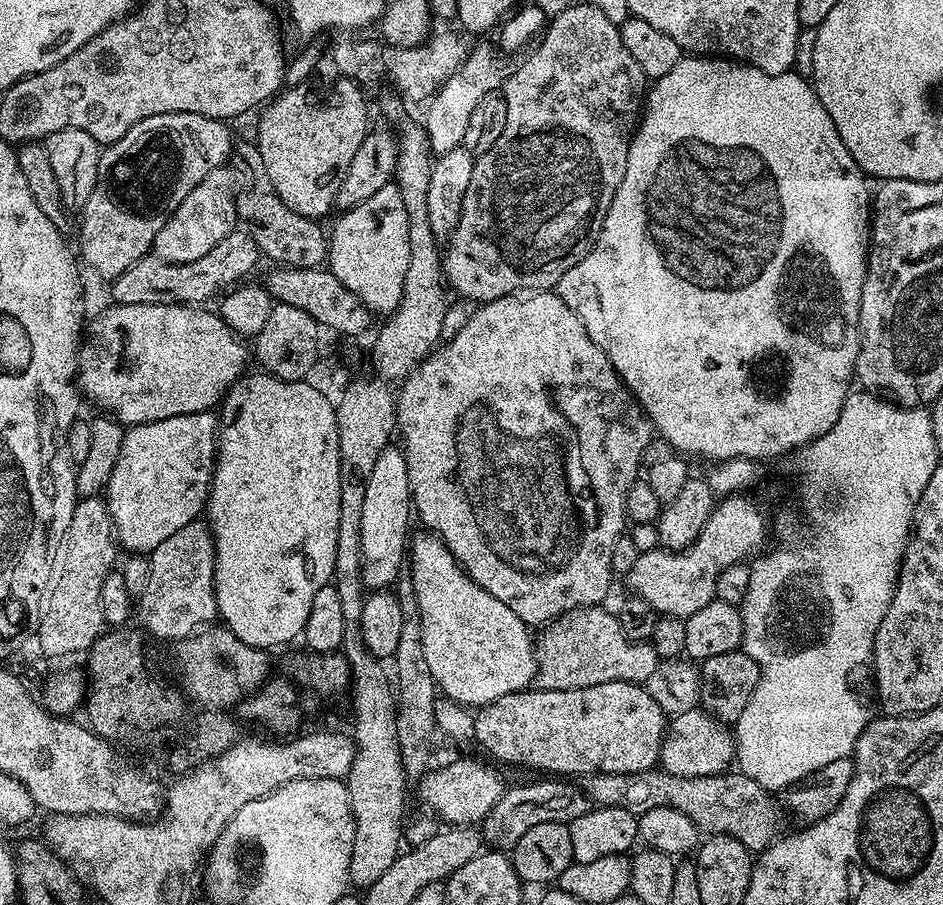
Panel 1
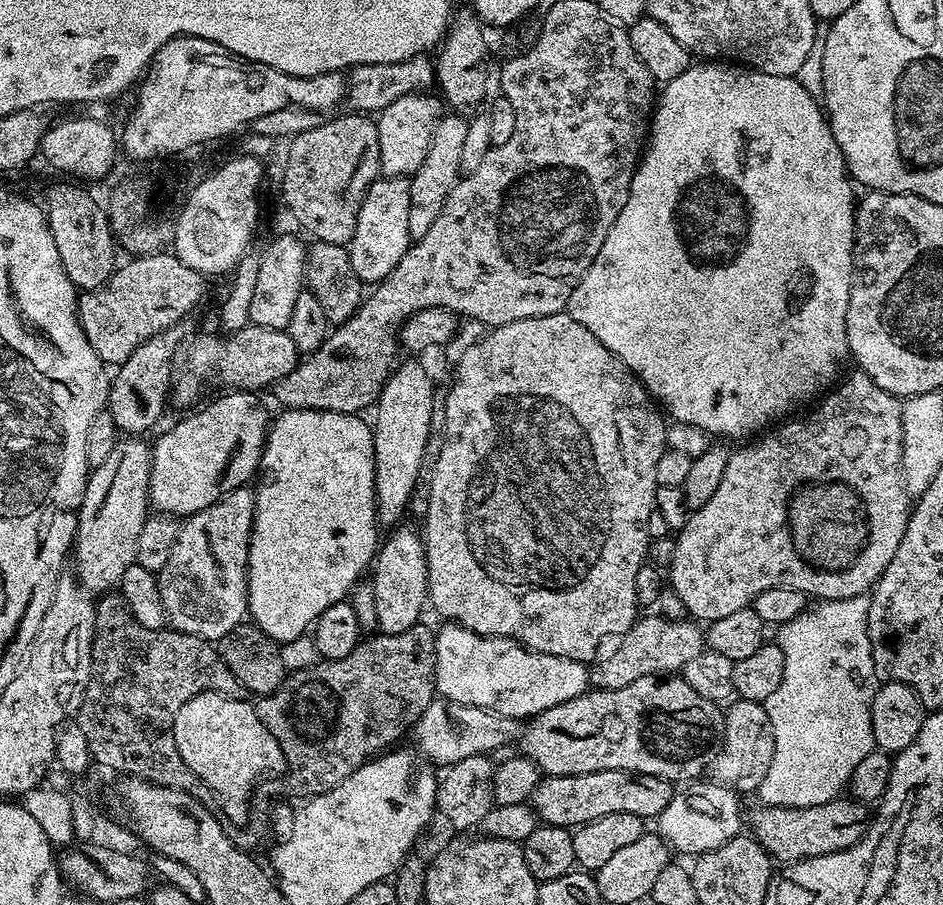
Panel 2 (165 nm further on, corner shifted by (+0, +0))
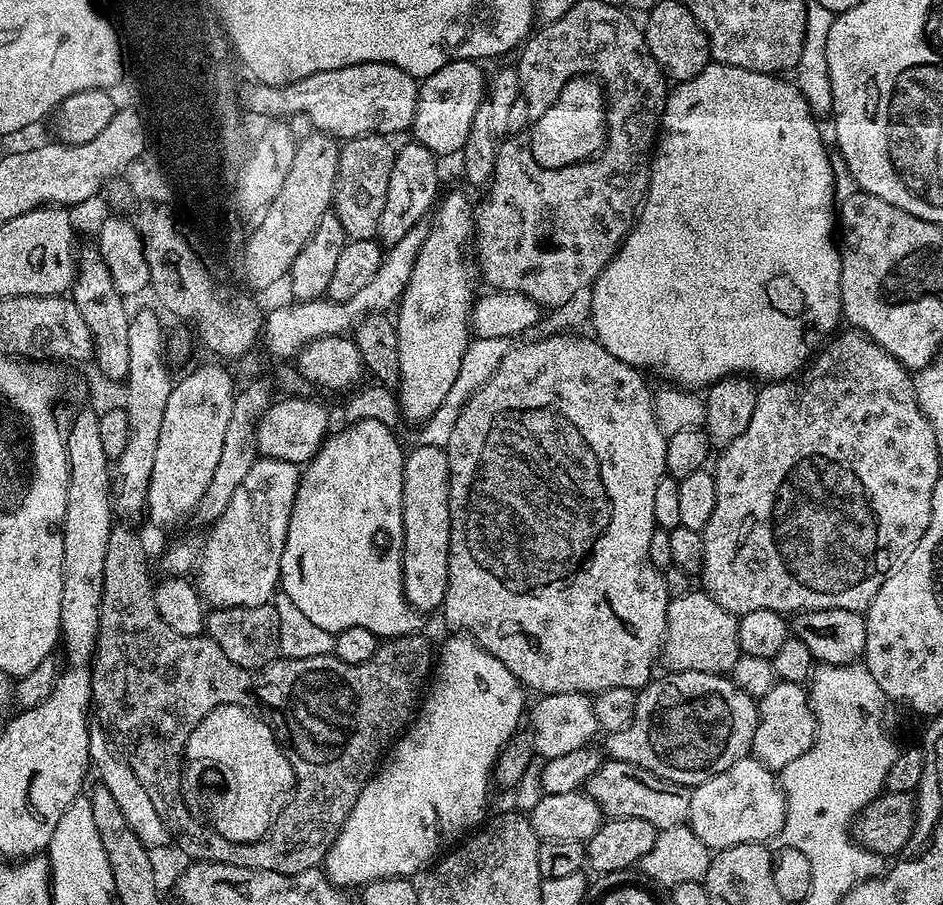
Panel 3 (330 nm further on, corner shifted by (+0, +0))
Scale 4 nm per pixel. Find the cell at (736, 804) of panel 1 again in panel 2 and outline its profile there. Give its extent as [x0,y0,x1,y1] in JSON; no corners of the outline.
[751,798,870,864]

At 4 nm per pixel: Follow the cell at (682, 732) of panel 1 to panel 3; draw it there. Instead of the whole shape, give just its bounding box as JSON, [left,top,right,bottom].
[751,682,817,770]

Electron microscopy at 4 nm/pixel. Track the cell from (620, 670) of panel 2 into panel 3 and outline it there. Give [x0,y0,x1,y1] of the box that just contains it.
[662,590,741,673]

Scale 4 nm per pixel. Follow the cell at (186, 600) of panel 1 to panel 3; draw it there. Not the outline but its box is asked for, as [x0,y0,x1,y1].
[194,458,301,608]

